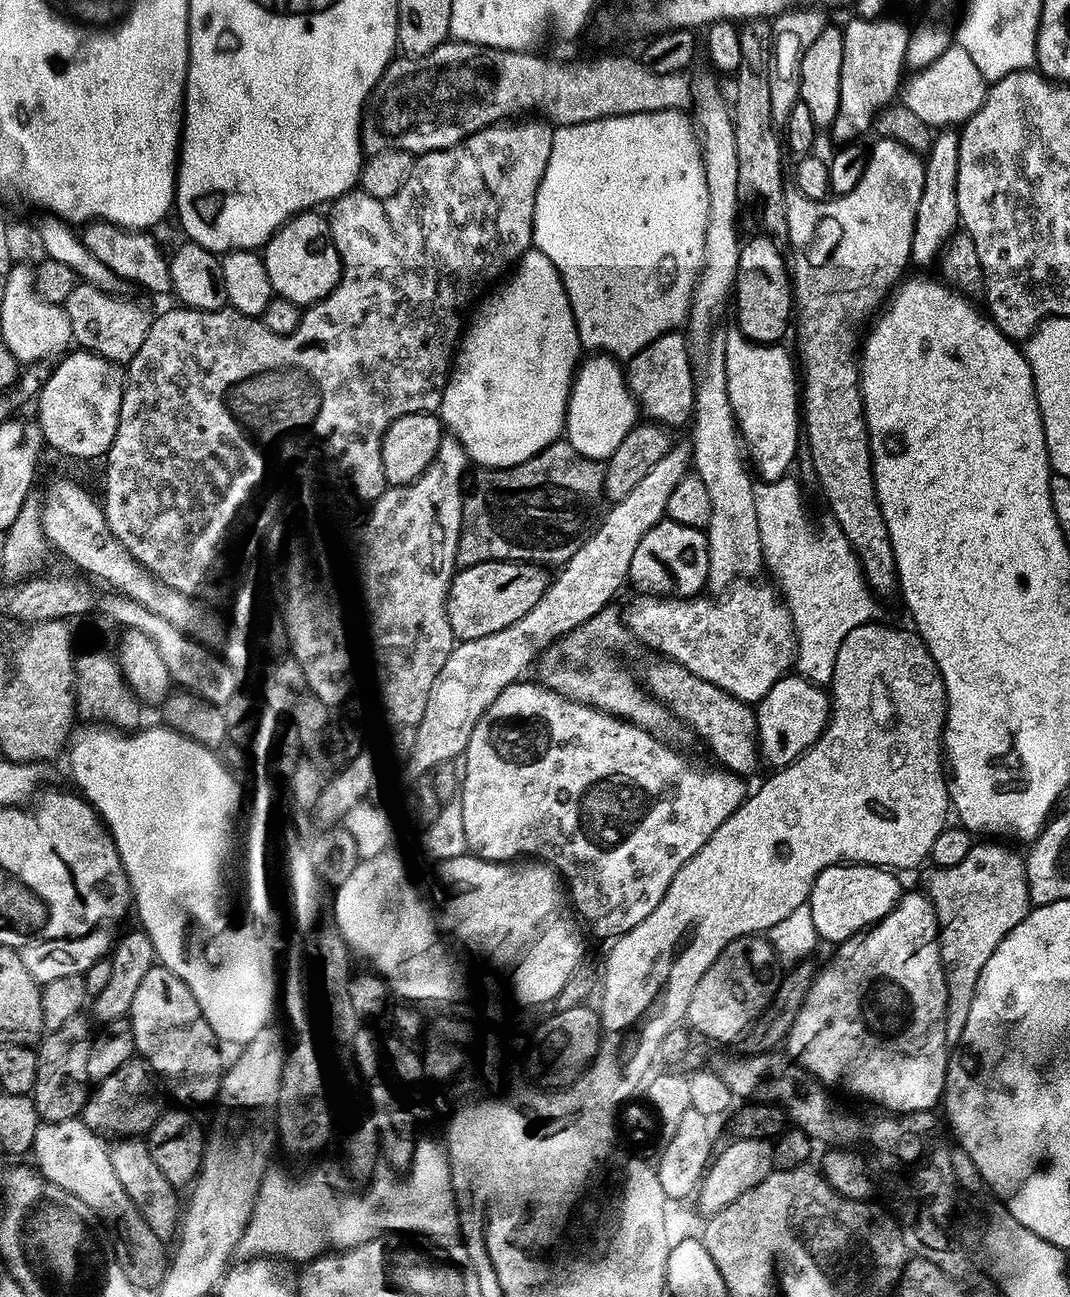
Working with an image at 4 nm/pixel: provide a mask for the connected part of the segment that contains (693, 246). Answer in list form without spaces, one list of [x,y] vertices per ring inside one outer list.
[[[676,110],[630,112],[626,116],[606,117],[578,125],[557,127],[552,133],[550,162],[546,162],[546,174],[538,186],[538,194],[534,202],[532,243],[539,252],[546,254],[546,258],[550,258],[550,262],[554,262],[562,278],[576,319],[581,345],[585,349],[592,348],[588,350],[607,354],[620,362],[638,355],[642,349],[650,346],[650,342],[654,342],[662,334],[679,329],[687,321],[688,313],[692,311],[692,292],[696,288],[696,279],[700,276],[700,269],[704,267],[704,235],[710,206],[704,161],[693,127],[691,130],[679,114],[681,113]]]

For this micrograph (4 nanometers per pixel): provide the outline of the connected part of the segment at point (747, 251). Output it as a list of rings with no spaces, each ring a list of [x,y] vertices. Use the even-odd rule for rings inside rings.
[[[767,234],[752,236],[740,245],[736,282],[734,285],[734,304],[736,300],[735,327],[747,340],[756,344],[775,344],[783,341],[788,332],[788,323],[794,320],[794,293],[790,264],[780,253],[775,239]]]

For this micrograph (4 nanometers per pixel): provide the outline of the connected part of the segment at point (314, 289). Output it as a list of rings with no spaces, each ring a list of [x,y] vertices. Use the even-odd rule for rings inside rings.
[[[309,210],[293,216],[271,236],[262,249],[273,293],[301,306],[317,304],[329,296],[340,281],[340,255],[330,234],[328,217],[321,213],[319,216],[318,213]]]

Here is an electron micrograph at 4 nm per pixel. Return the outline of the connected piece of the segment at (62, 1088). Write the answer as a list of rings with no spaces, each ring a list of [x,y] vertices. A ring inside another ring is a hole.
[[[84,1014],[66,1018],[39,1041],[36,1053],[38,1074],[30,1095],[45,1124],[77,1119],[88,1100],[90,1081],[86,1074],[86,1062],[90,1062],[94,1039],[91,1023],[93,1021]]]

